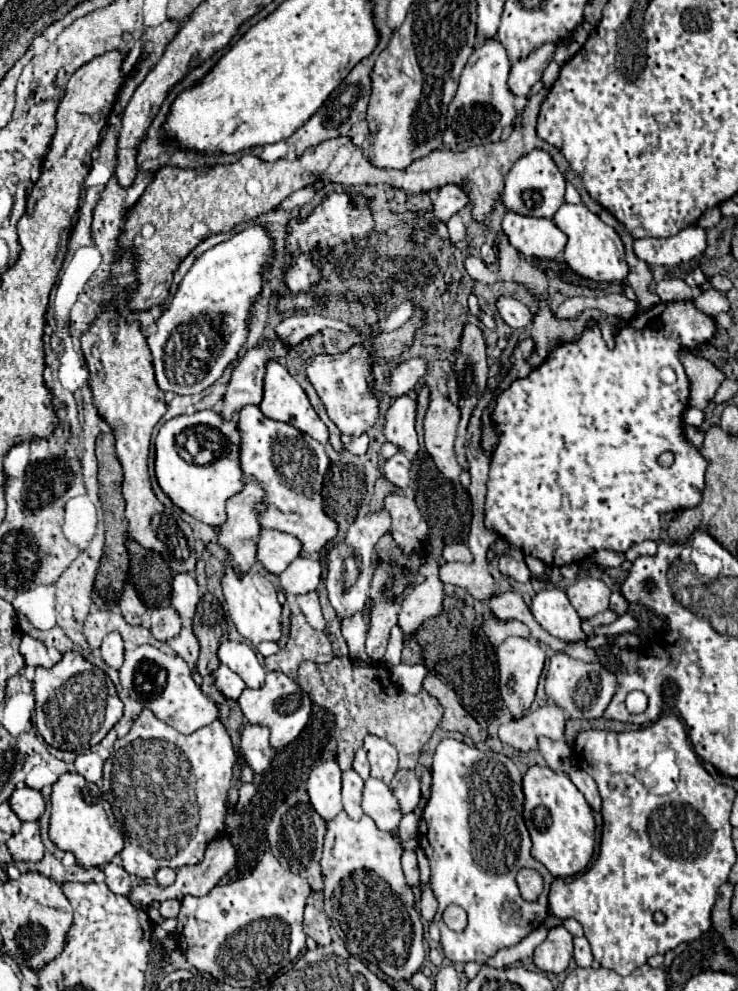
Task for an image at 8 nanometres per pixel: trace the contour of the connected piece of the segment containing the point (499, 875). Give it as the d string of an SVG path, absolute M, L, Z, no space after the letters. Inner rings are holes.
M443 738L433 756L431 776L433 776L431 798L423 810L417 838L431 866L431 886L439 902L435 924L441 928L443 952L451 962L485 962L497 950L521 942L531 930L543 924L549 912L547 894L553 876L541 862L537 862L531 856L531 838L521 816L523 814L521 770L507 756L497 752L483 752L455 738ZM521 868L535 868L545 880L545 890L537 902L525 902L519 894L515 874ZM449 904L457 904L467 912L467 928L463 932L455 932L447 928L447 924L443 922L441 914Z

